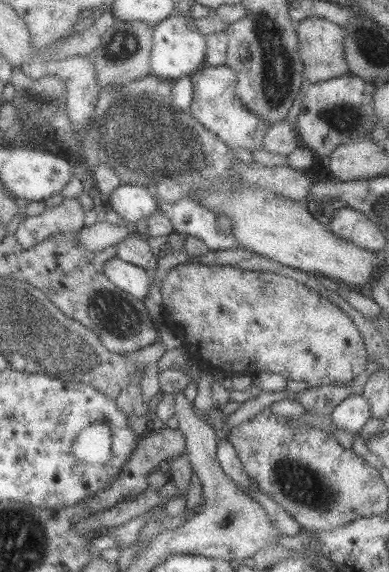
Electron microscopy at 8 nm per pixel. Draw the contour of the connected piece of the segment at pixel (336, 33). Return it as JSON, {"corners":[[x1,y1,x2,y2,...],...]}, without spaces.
{"corners":[[308,16,294,25,299,44,299,57,303,64,303,78,315,83,348,74,348,65,344,54,344,32,340,25,320,18]]}

